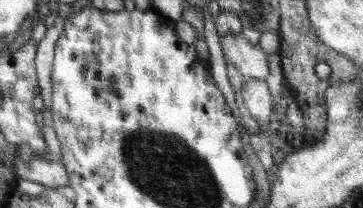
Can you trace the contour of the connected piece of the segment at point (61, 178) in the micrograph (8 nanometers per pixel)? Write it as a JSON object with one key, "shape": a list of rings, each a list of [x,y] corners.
{"shape":[[[16,154],[16,180],[29,180],[47,187],[59,187],[70,184],[67,168],[58,160],[48,162],[48,158],[40,160],[38,154],[30,162],[22,162]]]}

